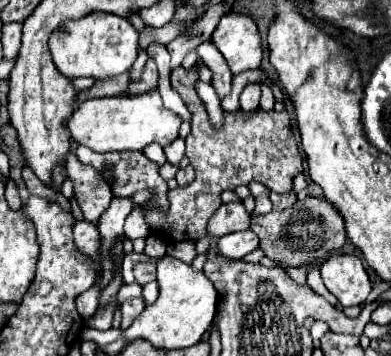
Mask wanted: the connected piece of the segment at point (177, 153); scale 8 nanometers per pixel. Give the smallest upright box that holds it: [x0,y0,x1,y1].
[164,137,184,165]

